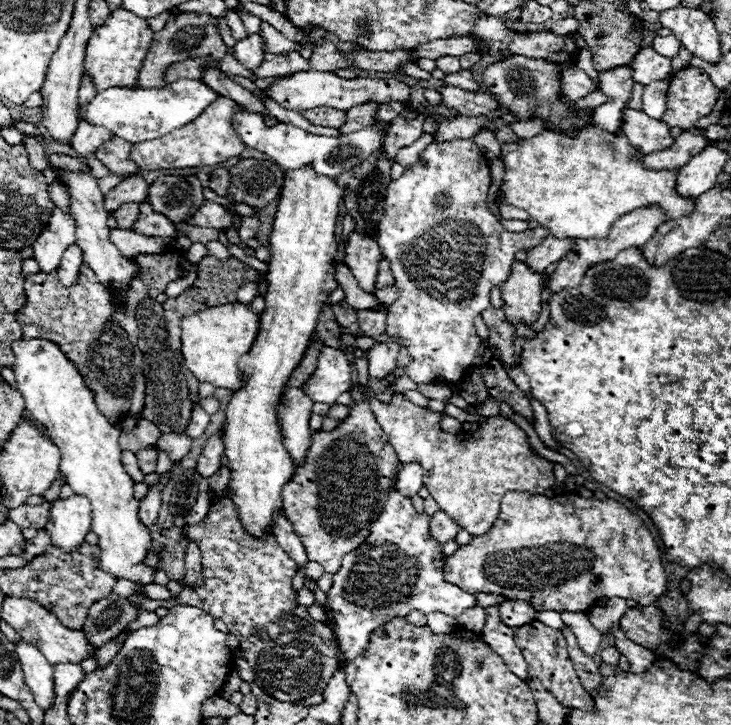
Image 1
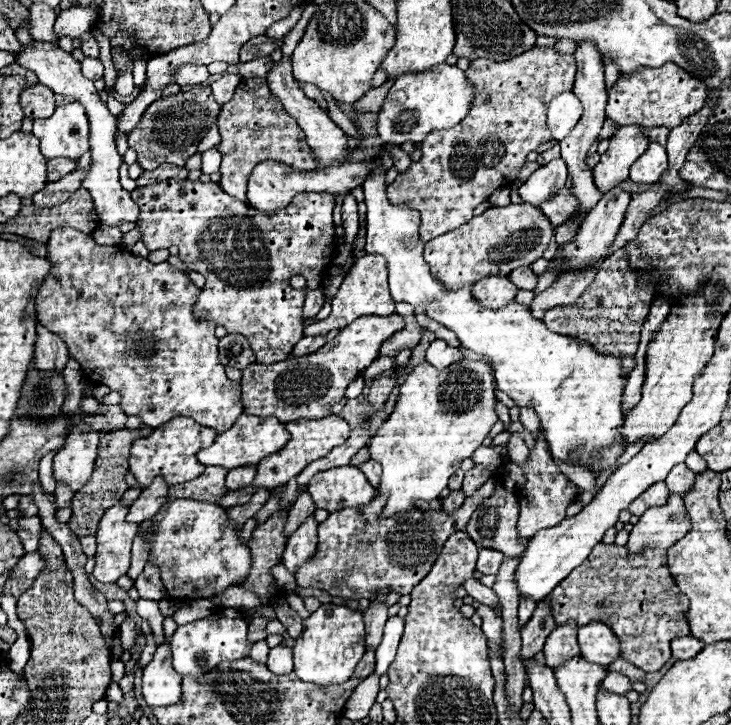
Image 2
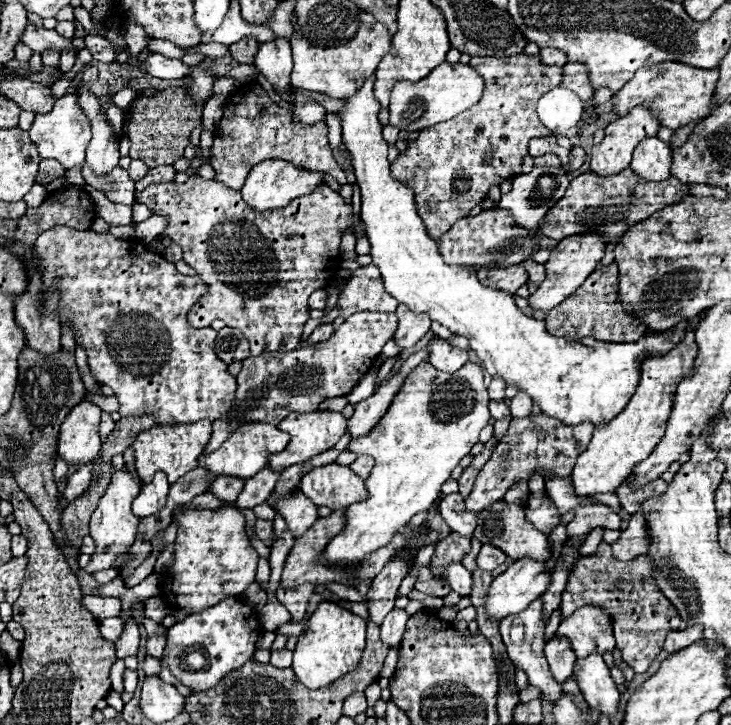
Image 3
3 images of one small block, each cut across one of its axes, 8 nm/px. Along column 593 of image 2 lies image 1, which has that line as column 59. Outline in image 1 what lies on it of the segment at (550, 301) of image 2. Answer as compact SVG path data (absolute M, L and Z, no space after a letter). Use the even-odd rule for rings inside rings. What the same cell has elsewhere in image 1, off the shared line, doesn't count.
M72 244L62 254L62 260L60 260L60 266L58 266L60 284L62 286L72 286L78 280L80 266L82 266L82 250L76 244Z

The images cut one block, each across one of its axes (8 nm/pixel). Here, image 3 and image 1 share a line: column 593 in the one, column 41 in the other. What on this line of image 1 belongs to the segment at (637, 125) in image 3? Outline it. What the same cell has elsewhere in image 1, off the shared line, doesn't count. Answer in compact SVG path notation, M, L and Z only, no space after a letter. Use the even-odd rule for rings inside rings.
M26 138L24 146L26 146L28 158L30 158L30 162L32 162L32 168L36 168L36 170L40 170L40 172L42 172L42 170L46 170L46 168L52 168L52 166L48 164L48 156L44 154L42 146L40 146L40 144L36 144L36 140L34 140L34 138Z

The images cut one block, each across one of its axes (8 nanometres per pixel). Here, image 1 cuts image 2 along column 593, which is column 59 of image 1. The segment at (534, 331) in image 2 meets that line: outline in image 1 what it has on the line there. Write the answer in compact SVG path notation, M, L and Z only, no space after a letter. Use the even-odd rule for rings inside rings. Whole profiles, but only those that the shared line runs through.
M14 340L14 376L18 390L24 394L26 410L46 426L54 444L60 450L60 474L66 476L74 494L84 494L92 504L92 532L100 538L102 550L98 566L104 572L128 578L132 582L152 584L154 568L142 564L152 536L138 520L140 502L134 498L132 478L126 474L118 446L120 430L108 422L94 404L94 394L84 384L78 368L64 356L64 352L50 340Z

